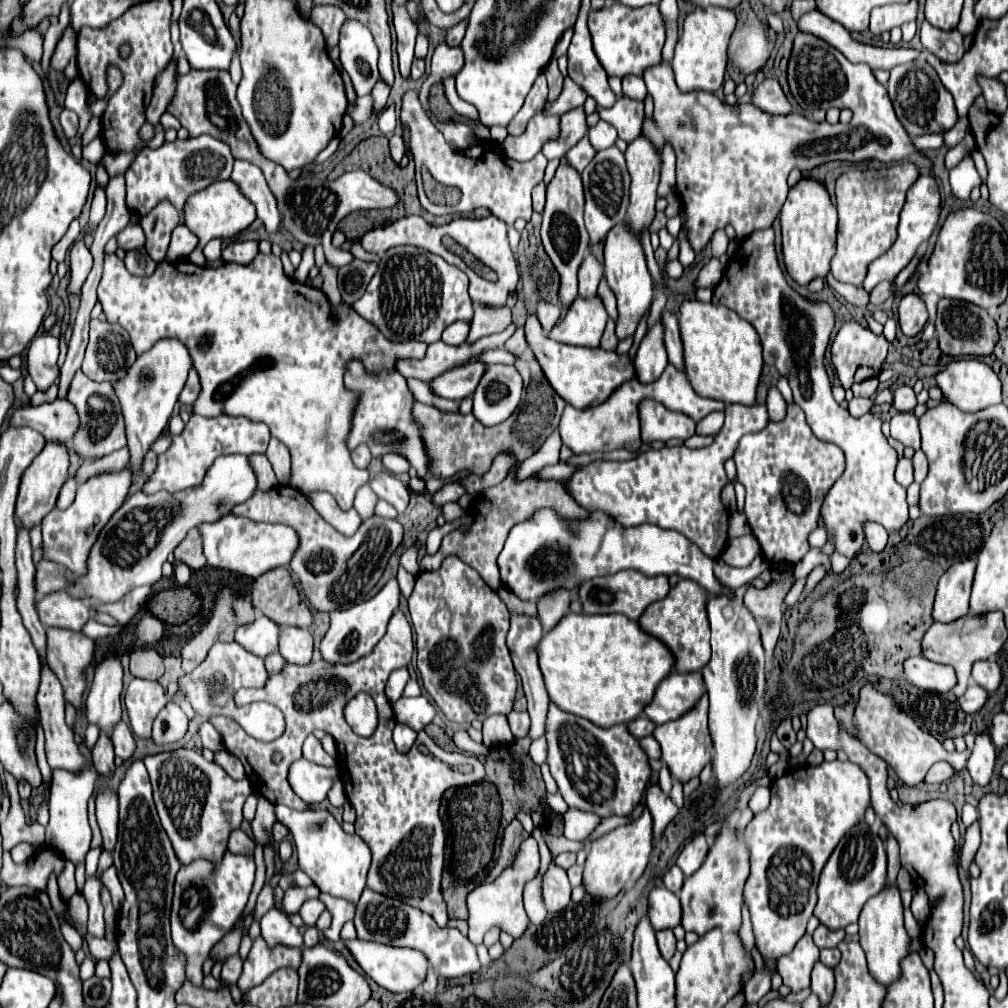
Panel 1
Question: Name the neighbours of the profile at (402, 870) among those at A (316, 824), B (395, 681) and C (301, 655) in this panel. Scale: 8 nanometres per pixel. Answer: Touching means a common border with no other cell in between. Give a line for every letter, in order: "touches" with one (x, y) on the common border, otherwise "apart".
A: touches (370, 855)
B: touches (387, 681)
C: touches (291, 663)

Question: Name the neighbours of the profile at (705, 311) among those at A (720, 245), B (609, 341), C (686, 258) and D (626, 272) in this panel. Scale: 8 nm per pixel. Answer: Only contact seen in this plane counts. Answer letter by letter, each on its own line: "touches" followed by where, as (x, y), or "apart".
A: apart
B: apart
C: apart
D: apart

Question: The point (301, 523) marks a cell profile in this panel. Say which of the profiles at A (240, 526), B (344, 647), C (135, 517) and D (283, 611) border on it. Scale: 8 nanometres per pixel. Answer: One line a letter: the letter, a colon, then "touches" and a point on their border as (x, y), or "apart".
A: touches (274, 523)
B: touches (347, 608)
C: touches (243, 501)
D: touches (298, 589)

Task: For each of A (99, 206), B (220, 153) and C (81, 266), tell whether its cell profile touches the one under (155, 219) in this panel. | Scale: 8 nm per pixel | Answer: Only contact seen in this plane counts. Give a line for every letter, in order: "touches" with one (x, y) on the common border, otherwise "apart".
A: apart
B: touches (163, 201)
C: apart

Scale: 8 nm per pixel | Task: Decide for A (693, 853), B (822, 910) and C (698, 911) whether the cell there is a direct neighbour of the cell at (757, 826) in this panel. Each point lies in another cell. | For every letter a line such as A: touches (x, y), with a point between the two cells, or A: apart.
A: apart
B: touches (827, 861)
C: touches (749, 866)

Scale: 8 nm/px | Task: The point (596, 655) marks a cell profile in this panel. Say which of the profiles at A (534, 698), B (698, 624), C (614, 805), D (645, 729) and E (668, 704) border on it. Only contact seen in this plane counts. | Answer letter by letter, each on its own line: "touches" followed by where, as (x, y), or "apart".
A: touches (539, 668)
B: touches (659, 640)
C: touches (585, 718)
D: touches (635, 718)
E: touches (655, 691)

